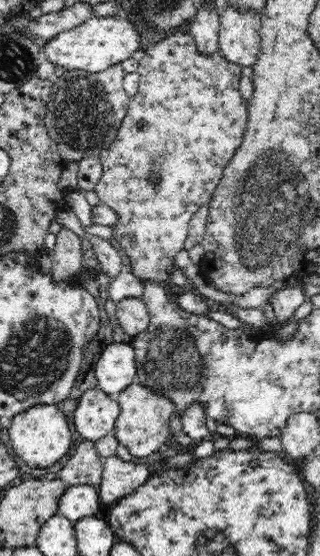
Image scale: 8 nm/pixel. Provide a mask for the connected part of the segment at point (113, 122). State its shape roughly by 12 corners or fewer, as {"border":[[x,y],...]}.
{"border":[[122,64],[65,70],[45,117],[66,162],[116,140],[131,96]]}

